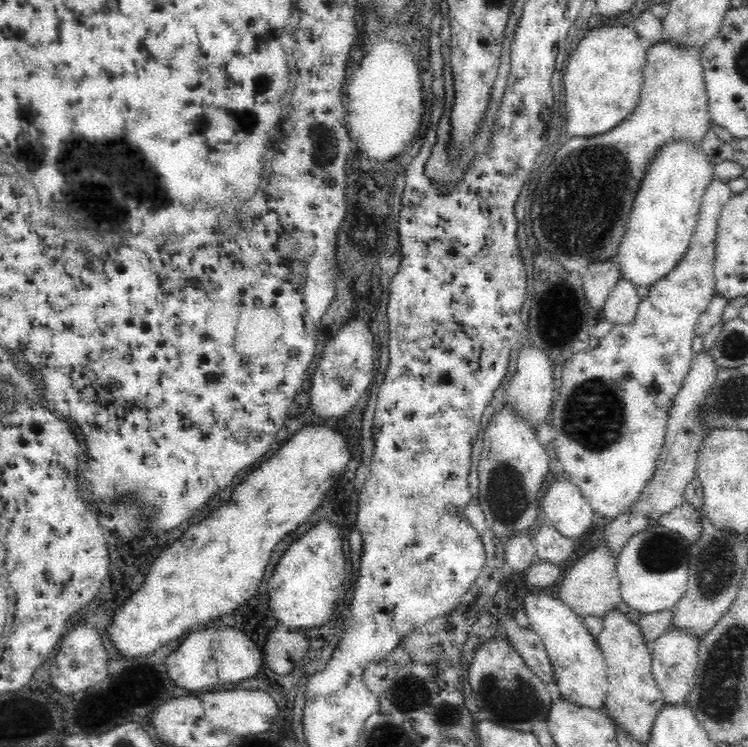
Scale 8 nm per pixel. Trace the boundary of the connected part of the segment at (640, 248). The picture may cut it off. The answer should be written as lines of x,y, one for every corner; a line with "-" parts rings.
680,142
670,143
662,148
652,160
652,164
648,166
648,172
640,184
640,190
636,194
629,214
627,230
616,256
611,258
619,266
621,278
633,288
652,288
664,276
667,276
668,272
672,272
676,264
684,258
695,231
704,189
714,177
713,166
714,164
700,146
694,148
691,144

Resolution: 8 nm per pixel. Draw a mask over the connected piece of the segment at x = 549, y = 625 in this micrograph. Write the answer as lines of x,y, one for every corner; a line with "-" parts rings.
545,591
542,593
528,592
524,597
524,608
529,620
528,628
532,629
534,633
538,633
544,641
553,668
553,680
560,690
561,698
576,706
586,707
590,710
603,710
609,688
606,674
607,664
596,639
588,632
582,619
566,608
560,599
549,596

